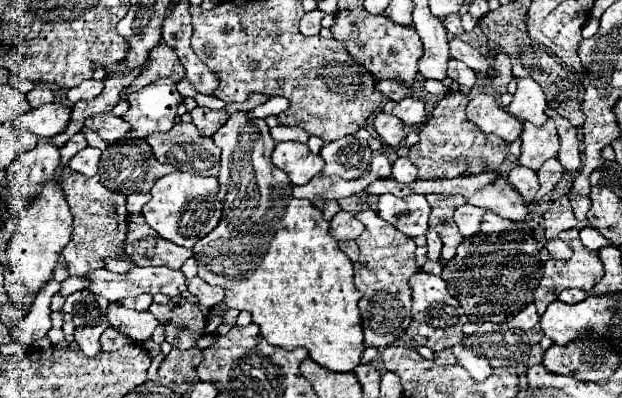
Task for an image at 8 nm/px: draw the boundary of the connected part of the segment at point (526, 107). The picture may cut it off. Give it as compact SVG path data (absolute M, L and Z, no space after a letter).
M529 77L517 79L517 93L509 105L509 113L513 113L521 121L531 121L533 125L545 125L545 93L543 89Z

